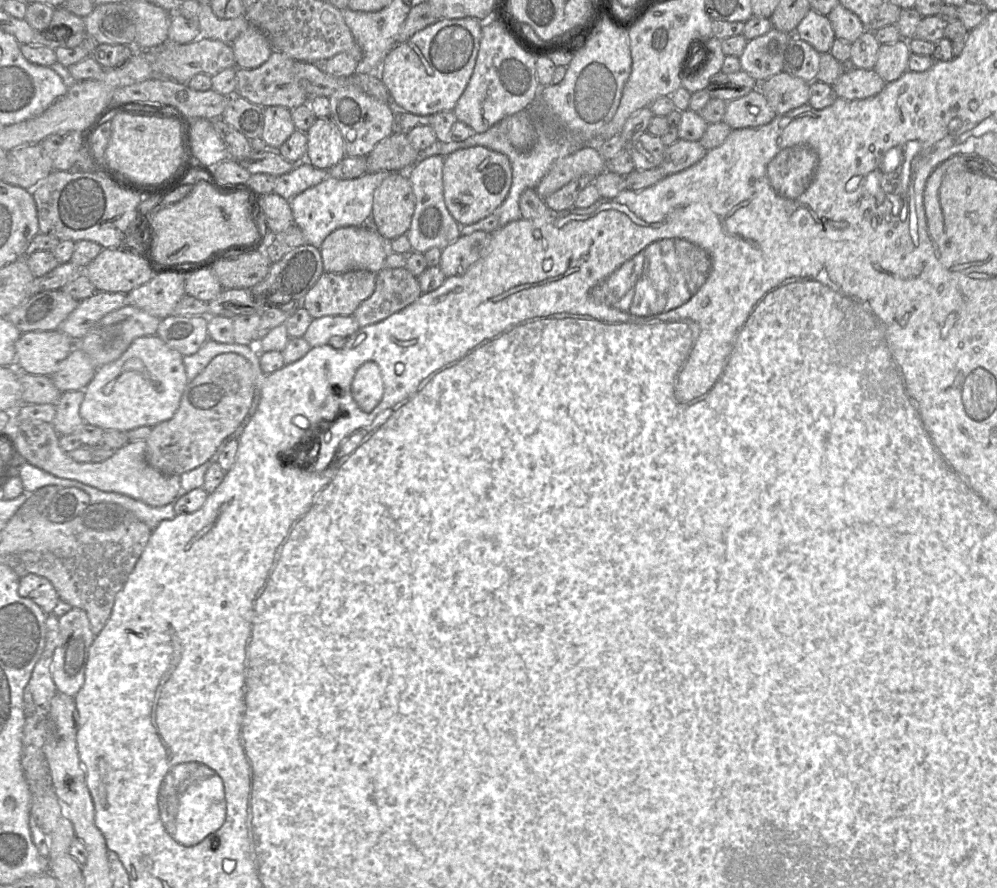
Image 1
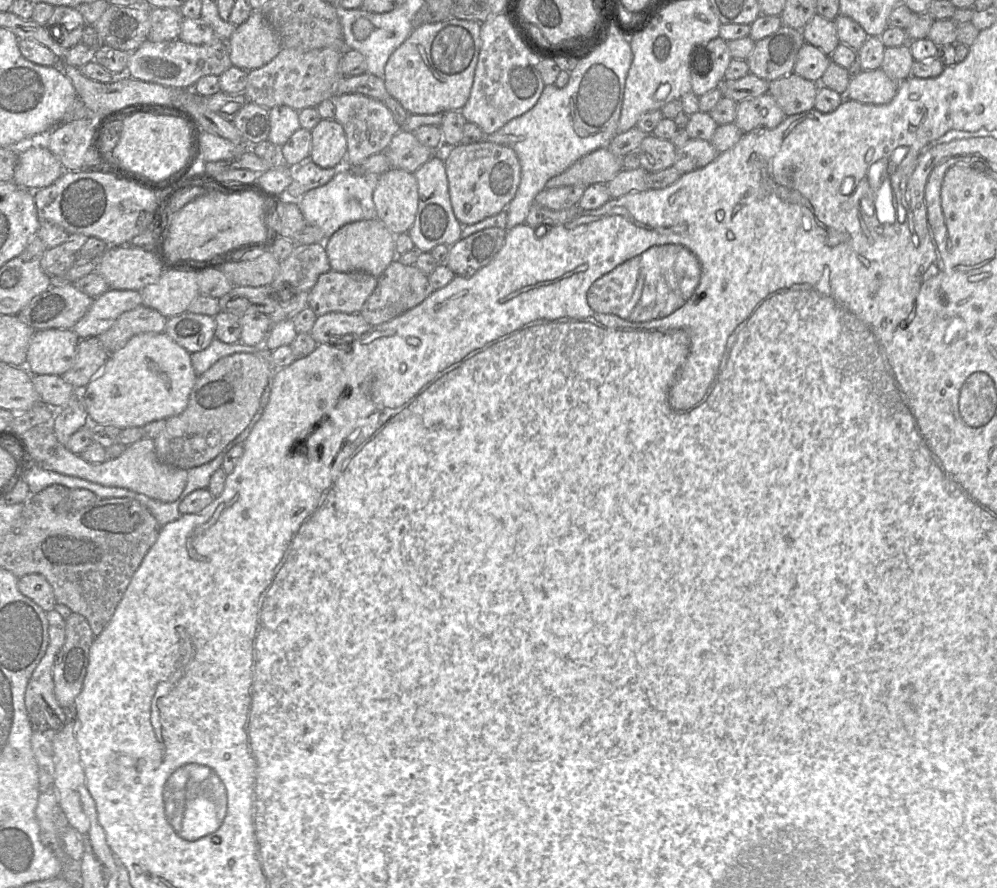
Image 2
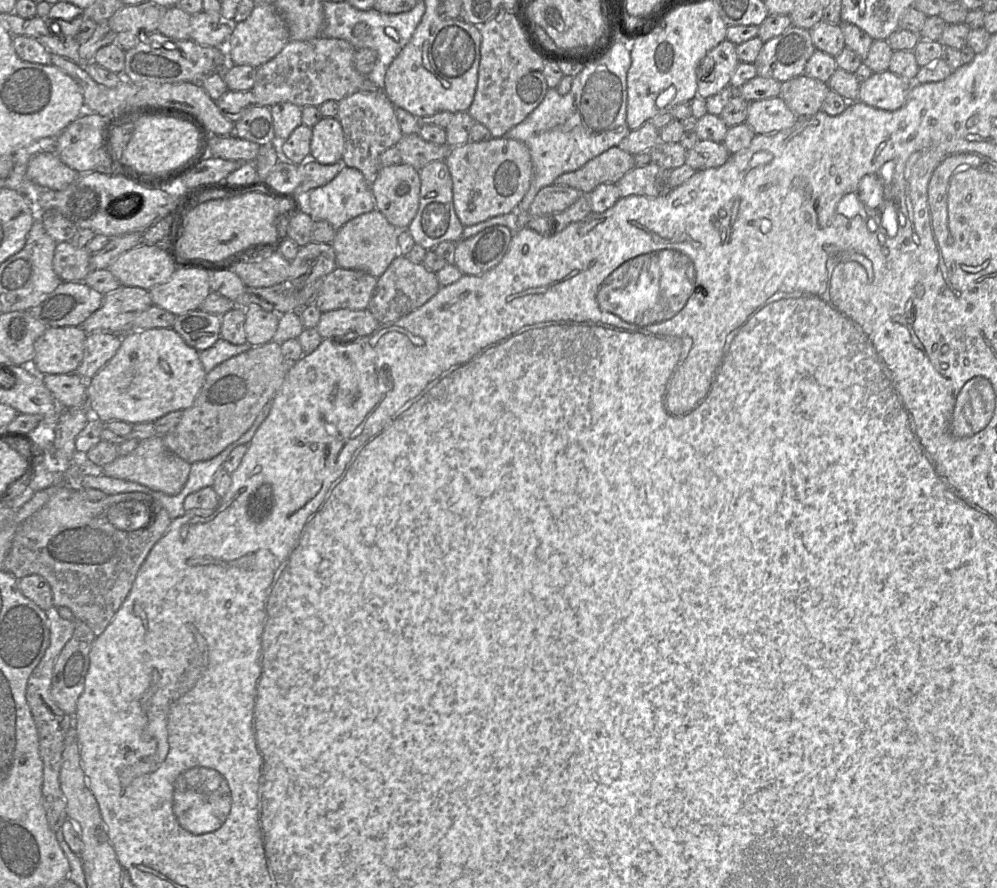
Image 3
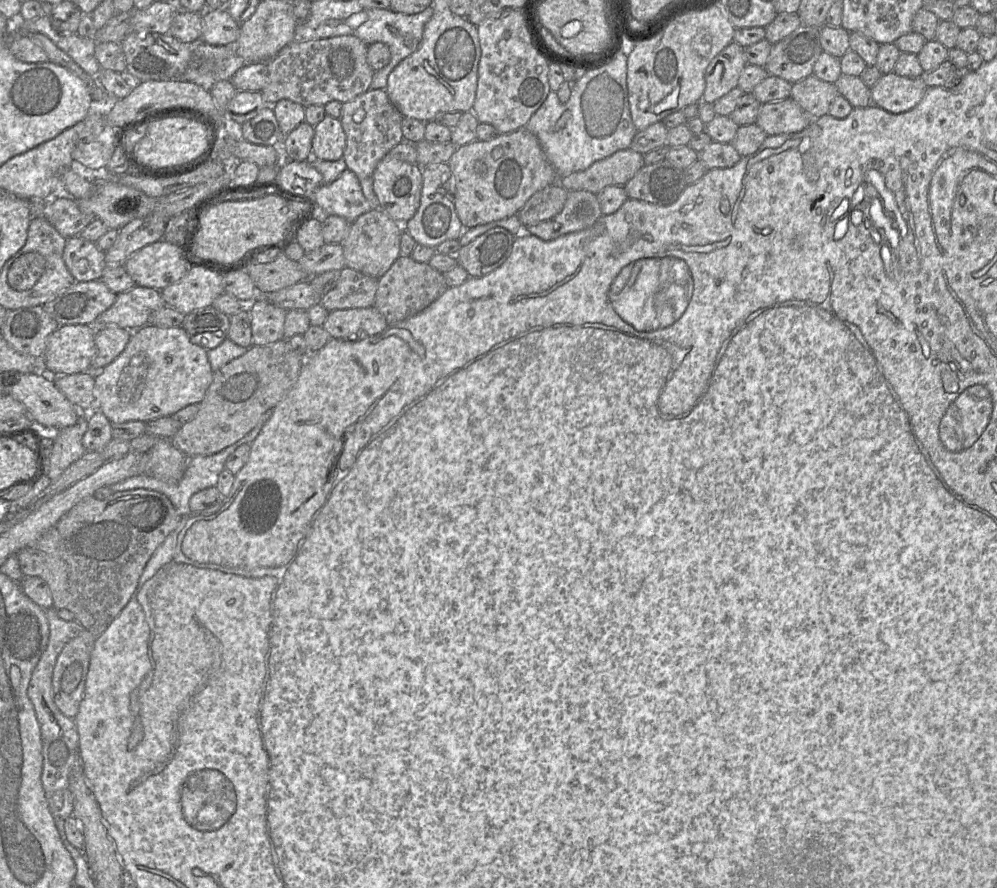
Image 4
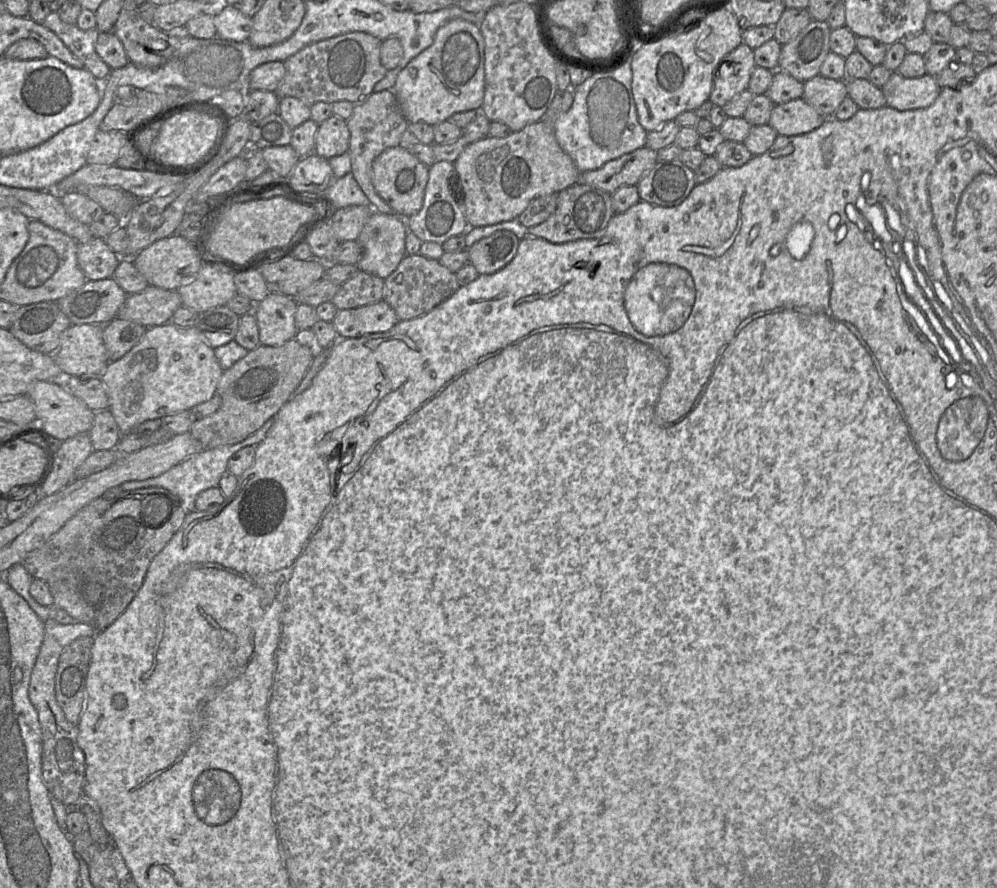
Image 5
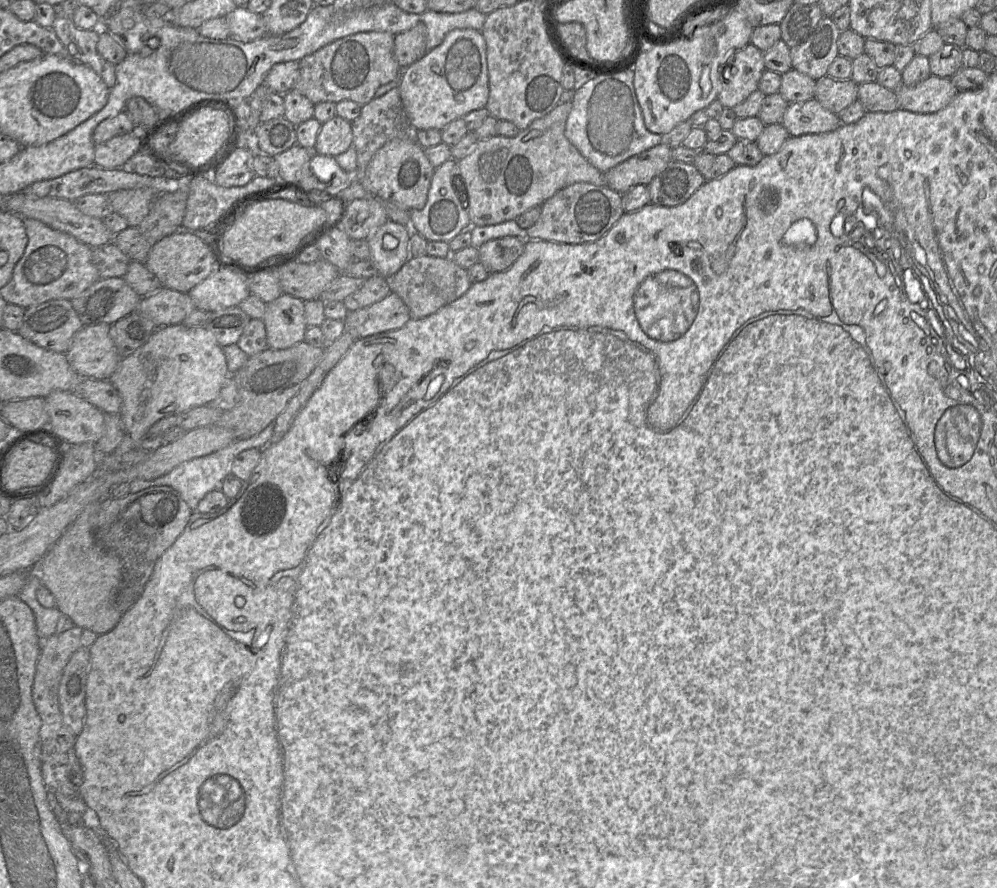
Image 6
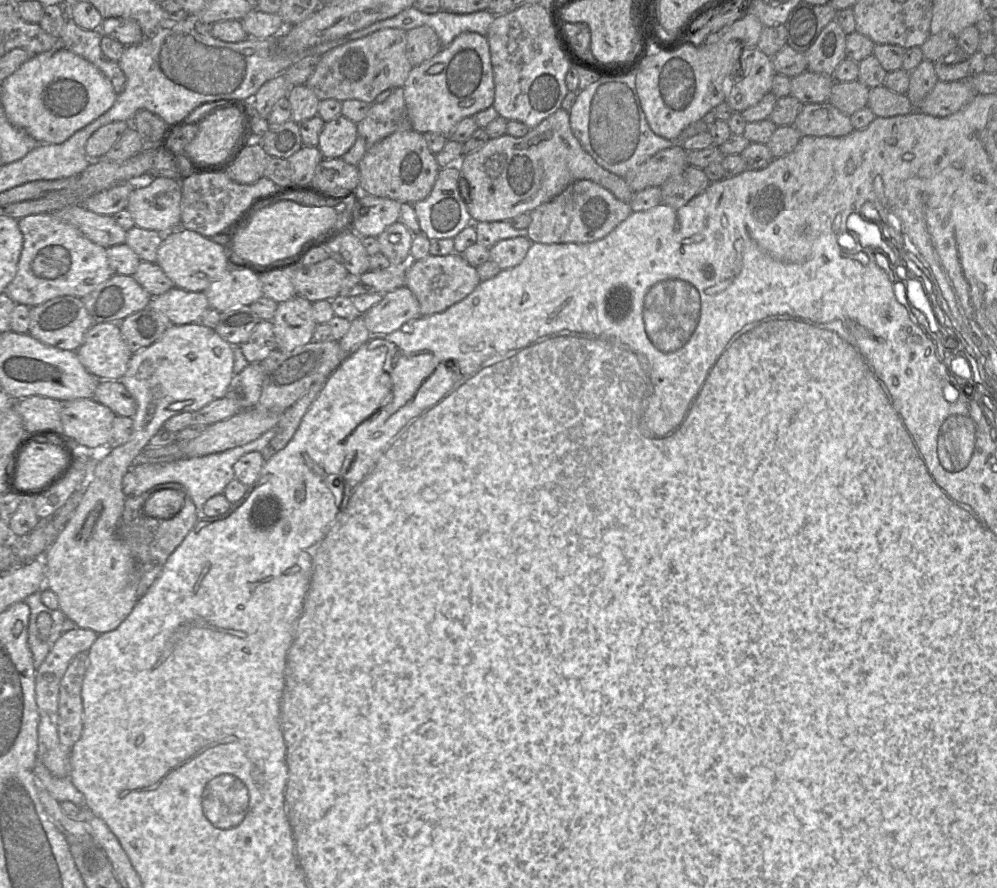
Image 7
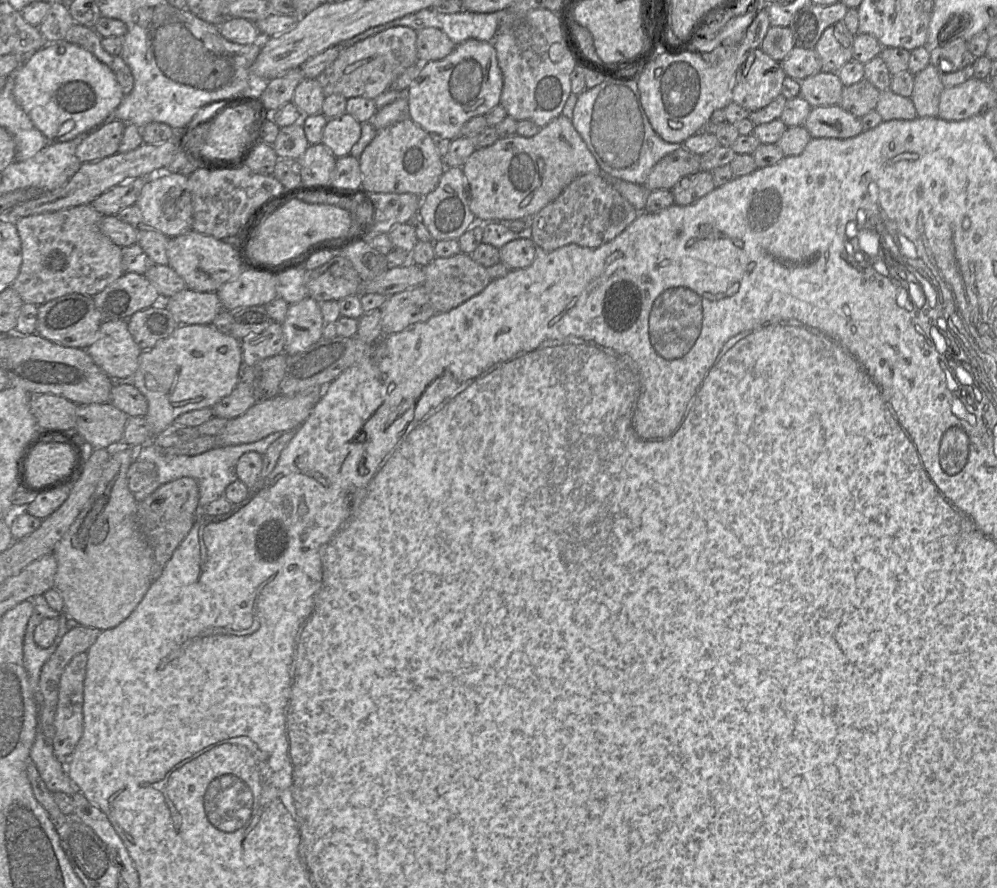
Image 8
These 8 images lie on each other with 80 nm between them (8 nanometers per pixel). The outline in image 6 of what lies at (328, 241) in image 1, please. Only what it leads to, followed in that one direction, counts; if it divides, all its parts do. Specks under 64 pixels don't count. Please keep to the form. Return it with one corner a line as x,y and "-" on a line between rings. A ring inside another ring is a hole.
388,220
367,238
370,260
384,278
395,274
409,259
409,239
412,230

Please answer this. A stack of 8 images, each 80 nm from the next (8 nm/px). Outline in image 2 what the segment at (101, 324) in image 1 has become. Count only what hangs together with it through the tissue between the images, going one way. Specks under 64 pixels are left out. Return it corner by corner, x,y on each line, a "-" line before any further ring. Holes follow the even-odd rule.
140,305
122,313
98,339
111,355
123,348
137,334
164,332
167,319
157,310

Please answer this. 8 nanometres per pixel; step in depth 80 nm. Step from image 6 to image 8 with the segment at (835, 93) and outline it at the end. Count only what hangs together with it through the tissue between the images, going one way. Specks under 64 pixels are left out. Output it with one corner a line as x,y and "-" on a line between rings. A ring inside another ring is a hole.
862,79
853,85
844,86
838,105
856,117
861,118
875,110
880,92
868,80

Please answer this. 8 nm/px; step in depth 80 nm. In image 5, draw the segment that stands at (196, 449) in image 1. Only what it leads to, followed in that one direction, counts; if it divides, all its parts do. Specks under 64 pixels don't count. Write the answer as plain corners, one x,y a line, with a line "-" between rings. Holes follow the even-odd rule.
295,339
280,346
260,345
223,370
216,393
221,397
220,408
213,414
197,418
189,432
199,440
204,450
232,445
257,431
292,397
308,368
317,348
310,348

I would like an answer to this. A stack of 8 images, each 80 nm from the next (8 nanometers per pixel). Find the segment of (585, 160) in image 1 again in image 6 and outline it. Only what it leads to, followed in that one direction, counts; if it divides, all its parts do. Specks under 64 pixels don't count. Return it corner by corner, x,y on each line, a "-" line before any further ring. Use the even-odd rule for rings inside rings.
659,144
606,171
605,185
620,194
636,185
647,186
671,161
671,148

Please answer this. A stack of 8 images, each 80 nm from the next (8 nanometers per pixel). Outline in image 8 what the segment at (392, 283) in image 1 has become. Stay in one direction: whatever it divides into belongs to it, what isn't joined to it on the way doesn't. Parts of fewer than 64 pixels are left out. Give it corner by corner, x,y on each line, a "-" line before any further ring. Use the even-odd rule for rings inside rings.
462,252
448,258
435,257
429,264
422,266
422,268
425,274
425,280
422,286
427,292
436,314
448,312
456,308
473,296
479,294
491,282
487,269
475,262
470,255

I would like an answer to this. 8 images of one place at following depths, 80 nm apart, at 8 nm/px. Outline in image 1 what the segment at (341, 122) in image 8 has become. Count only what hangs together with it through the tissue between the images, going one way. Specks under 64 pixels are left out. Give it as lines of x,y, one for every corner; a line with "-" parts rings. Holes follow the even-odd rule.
316,118
307,131
306,161
319,169
330,169
346,157
345,140
330,118

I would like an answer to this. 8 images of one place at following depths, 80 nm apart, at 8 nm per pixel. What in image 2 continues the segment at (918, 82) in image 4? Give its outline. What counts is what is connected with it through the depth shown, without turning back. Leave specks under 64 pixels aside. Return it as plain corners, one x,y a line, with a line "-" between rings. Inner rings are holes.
862,70
851,76
844,99
865,104
889,103
897,93
898,81
889,78
883,70

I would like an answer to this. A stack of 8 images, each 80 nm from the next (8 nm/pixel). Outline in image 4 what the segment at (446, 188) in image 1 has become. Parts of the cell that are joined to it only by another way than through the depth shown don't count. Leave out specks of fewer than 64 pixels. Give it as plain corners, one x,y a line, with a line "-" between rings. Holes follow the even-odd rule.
525,128
508,134
499,134
489,141
474,140
466,145
458,146
447,164
454,176
454,206
464,229
517,215
533,194
559,181
537,137
-
500,146
503,146
504,155
498,160
493,159
493,149

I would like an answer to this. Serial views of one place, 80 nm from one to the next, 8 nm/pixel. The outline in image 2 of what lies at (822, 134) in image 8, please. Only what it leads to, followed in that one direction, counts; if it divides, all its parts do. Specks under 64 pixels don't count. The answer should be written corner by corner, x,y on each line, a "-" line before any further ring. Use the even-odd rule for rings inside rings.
766,93
737,102
734,124
745,133
758,128
775,128
785,117
775,99

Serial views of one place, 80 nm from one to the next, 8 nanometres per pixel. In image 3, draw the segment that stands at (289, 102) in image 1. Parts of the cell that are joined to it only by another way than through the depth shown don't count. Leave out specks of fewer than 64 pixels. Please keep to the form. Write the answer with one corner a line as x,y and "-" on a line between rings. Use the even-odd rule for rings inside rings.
316,37
307,41
290,40
275,57
256,68
251,91
257,105
291,102
300,107
319,106
327,100
340,101
352,95
359,91
367,78
355,69
354,52
355,48
342,39

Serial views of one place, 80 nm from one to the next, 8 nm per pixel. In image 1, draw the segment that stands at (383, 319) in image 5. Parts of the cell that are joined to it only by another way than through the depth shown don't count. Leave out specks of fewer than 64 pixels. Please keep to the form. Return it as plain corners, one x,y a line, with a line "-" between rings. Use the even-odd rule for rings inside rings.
328,315
313,319
302,337
317,347
328,344
333,336
350,337
359,328
353,315

